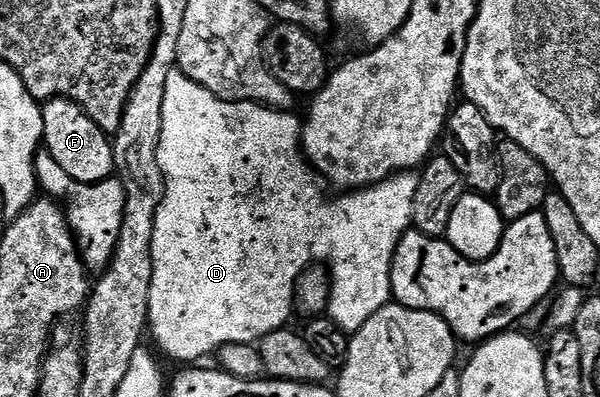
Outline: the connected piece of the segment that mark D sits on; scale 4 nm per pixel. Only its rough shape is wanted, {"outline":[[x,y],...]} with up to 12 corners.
{"outline":[[163,90],[147,328],[256,345],[390,303],[418,173],[325,200],[289,110]]}

